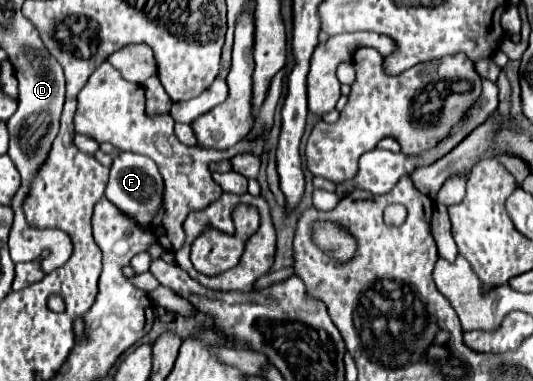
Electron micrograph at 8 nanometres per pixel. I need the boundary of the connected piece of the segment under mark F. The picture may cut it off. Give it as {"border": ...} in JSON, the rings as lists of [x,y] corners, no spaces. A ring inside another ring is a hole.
{"border":[[[120,152],[114,156],[112,168],[110,168],[110,180],[106,184],[106,192],[104,196],[122,212],[136,216],[136,222],[148,226],[152,216],[156,214],[156,210],[160,208],[160,200],[162,200],[162,176],[156,168],[156,164],[142,156],[142,154],[132,154],[132,152]]]}

